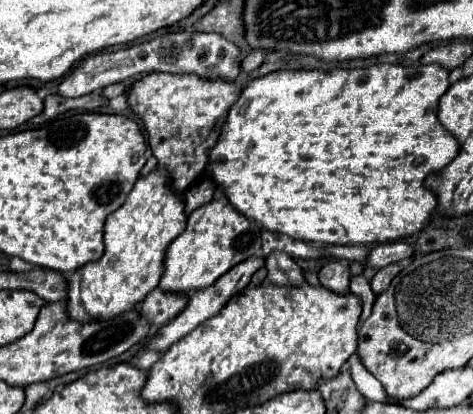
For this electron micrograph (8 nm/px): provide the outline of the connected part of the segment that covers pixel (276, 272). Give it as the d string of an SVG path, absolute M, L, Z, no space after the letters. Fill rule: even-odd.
M273 252L265 258L269 282L277 286L303 286L307 284L303 268L285 252Z

